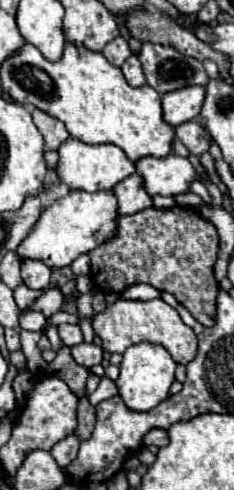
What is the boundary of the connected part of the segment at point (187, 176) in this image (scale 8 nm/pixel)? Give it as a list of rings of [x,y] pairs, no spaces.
[[[175,153],[163,159],[143,157],[135,161],[135,173],[141,175],[143,187],[149,195],[187,193],[189,183],[199,179],[193,165]]]

